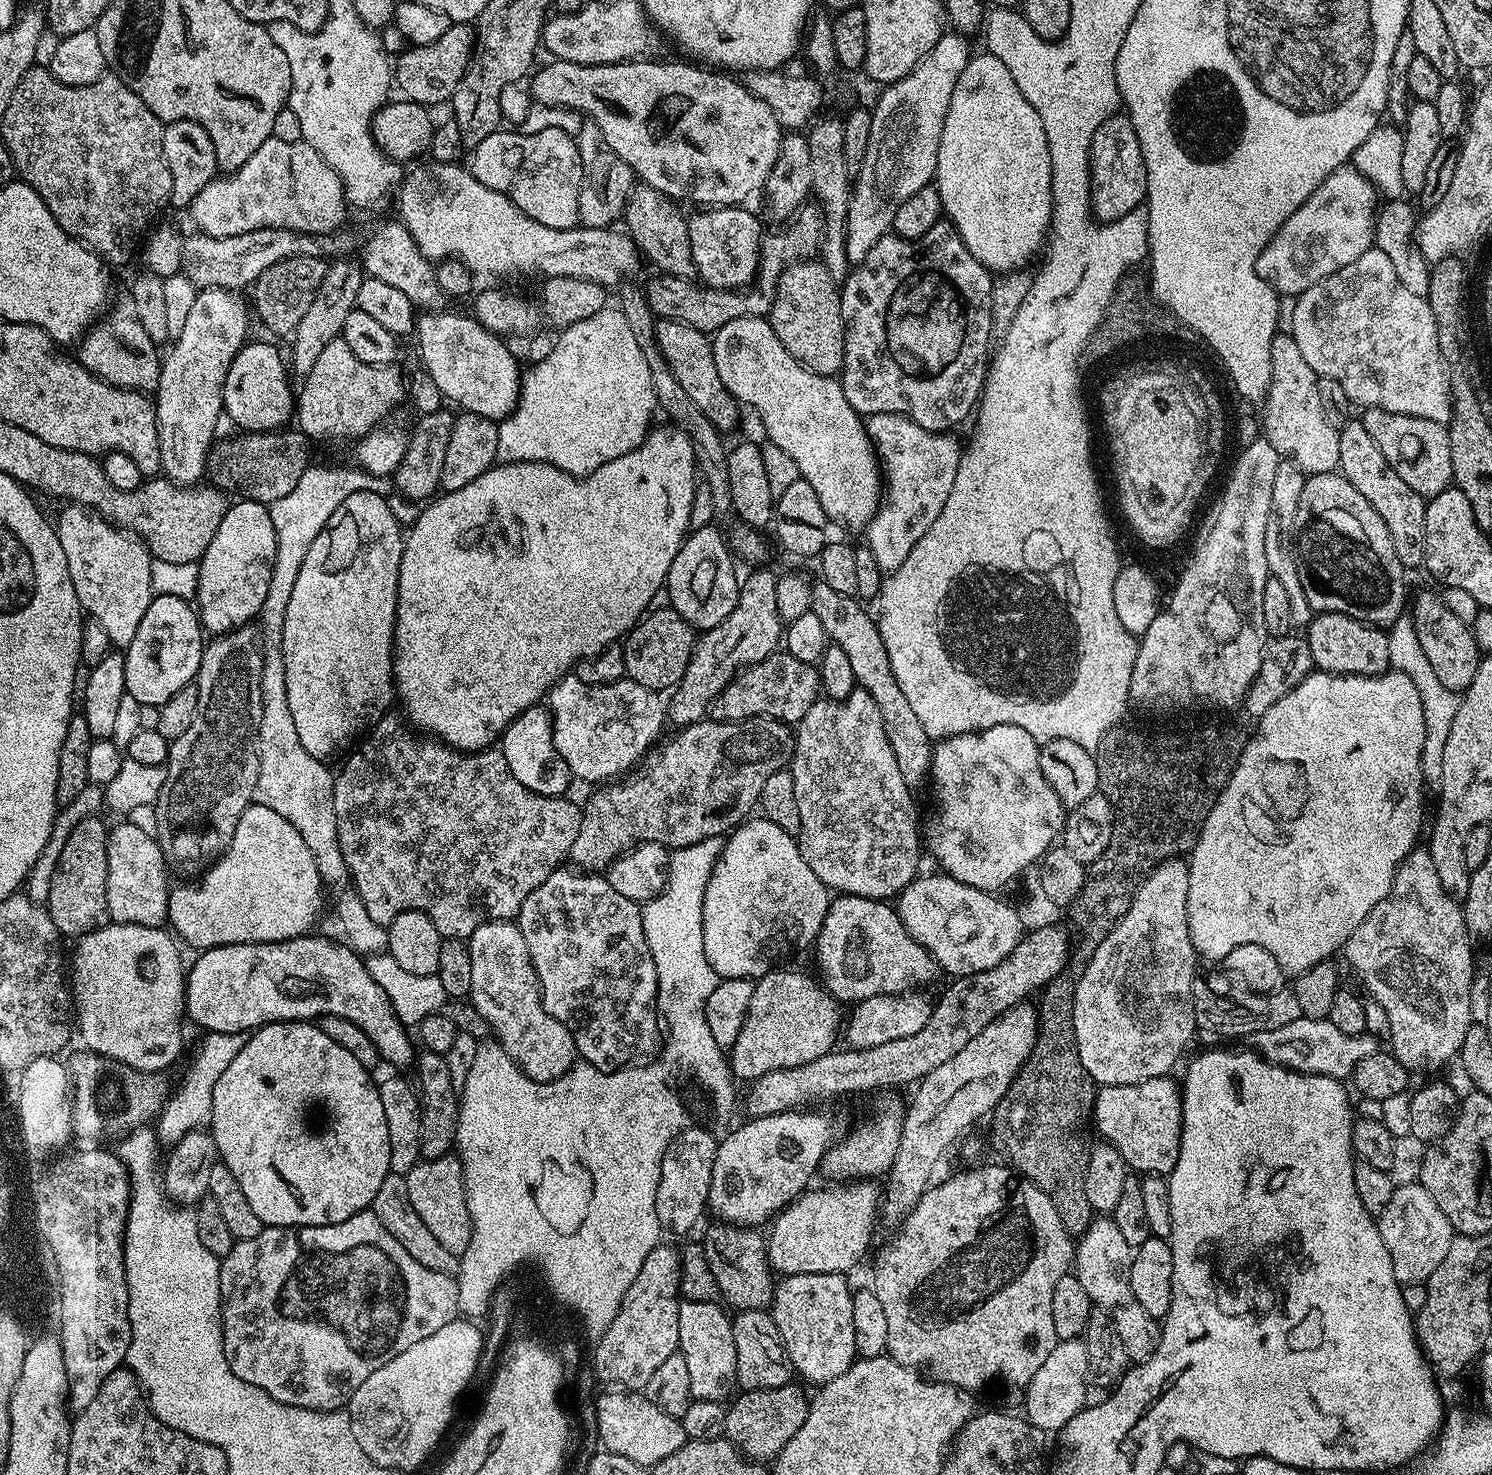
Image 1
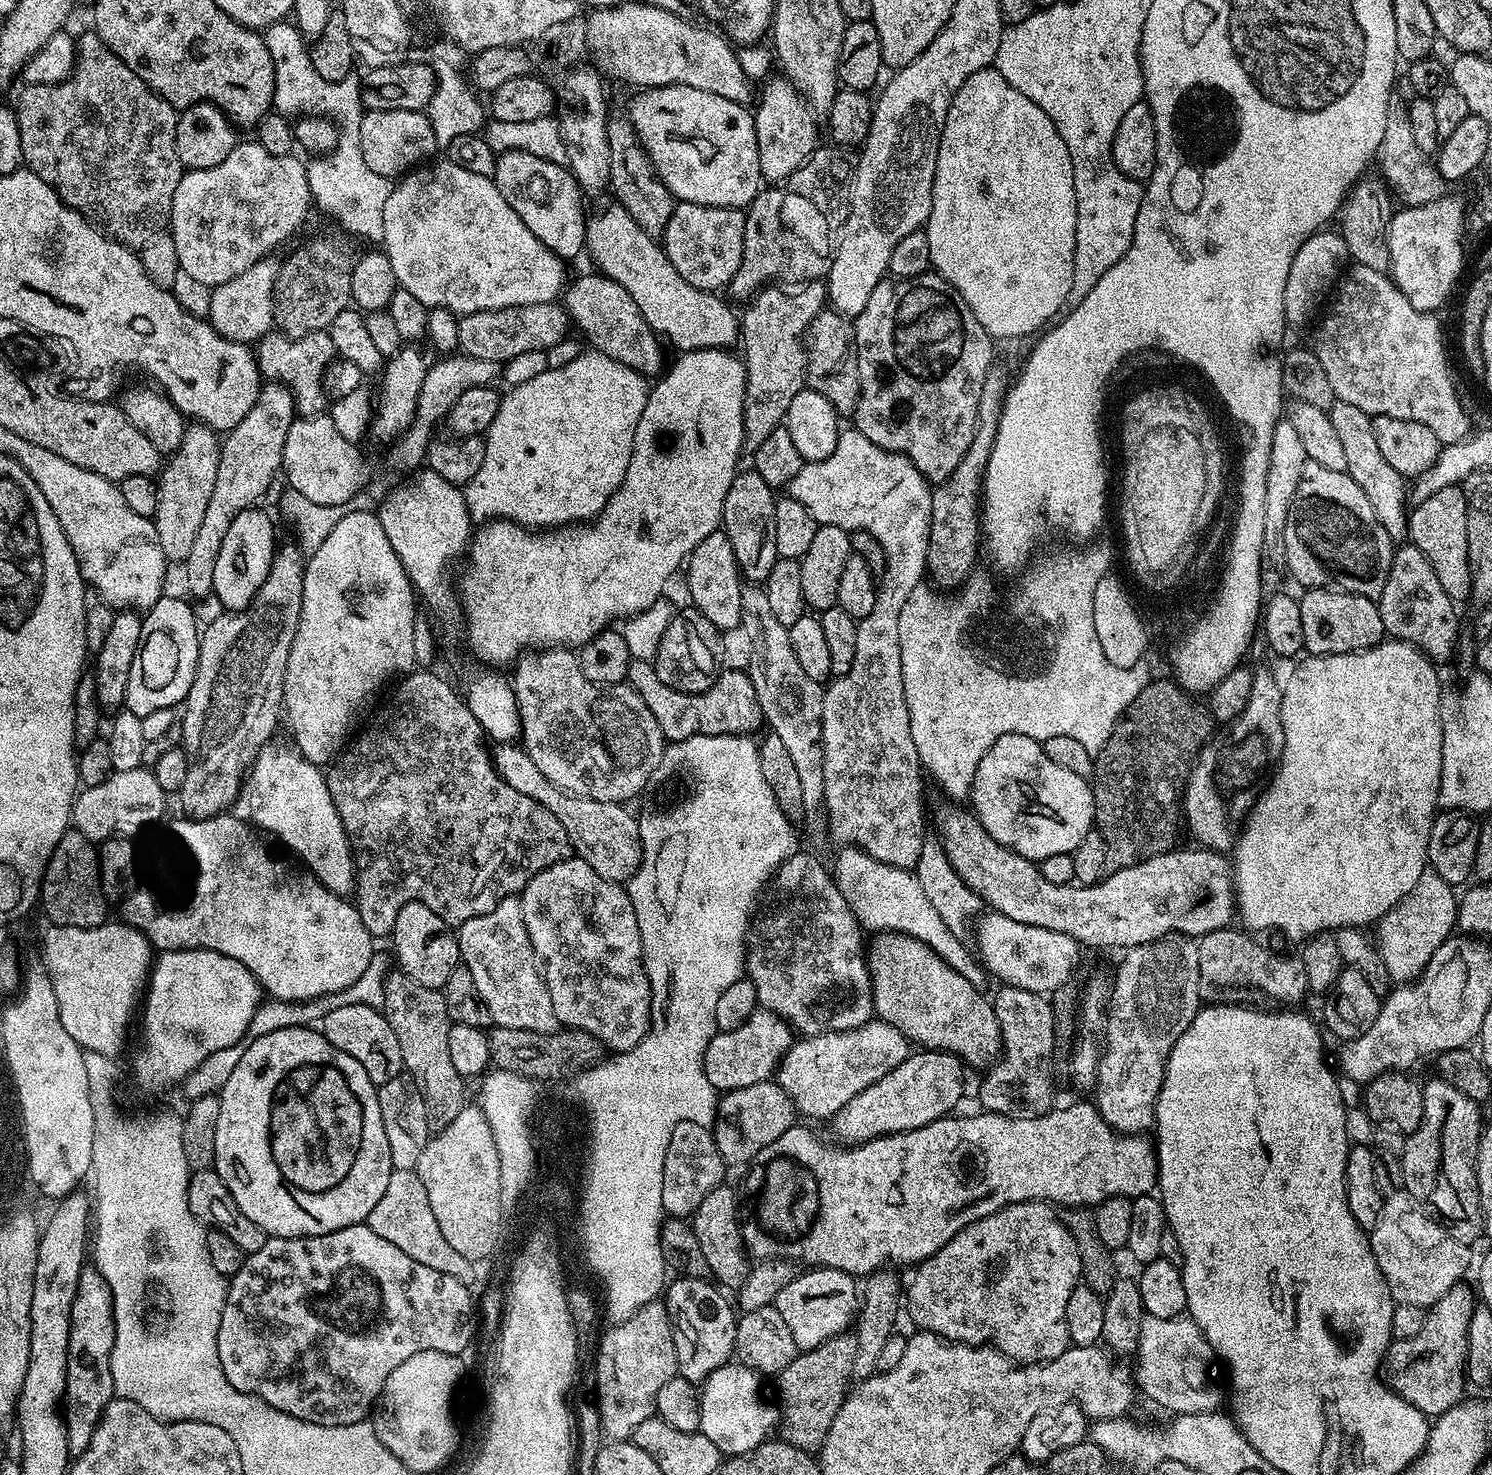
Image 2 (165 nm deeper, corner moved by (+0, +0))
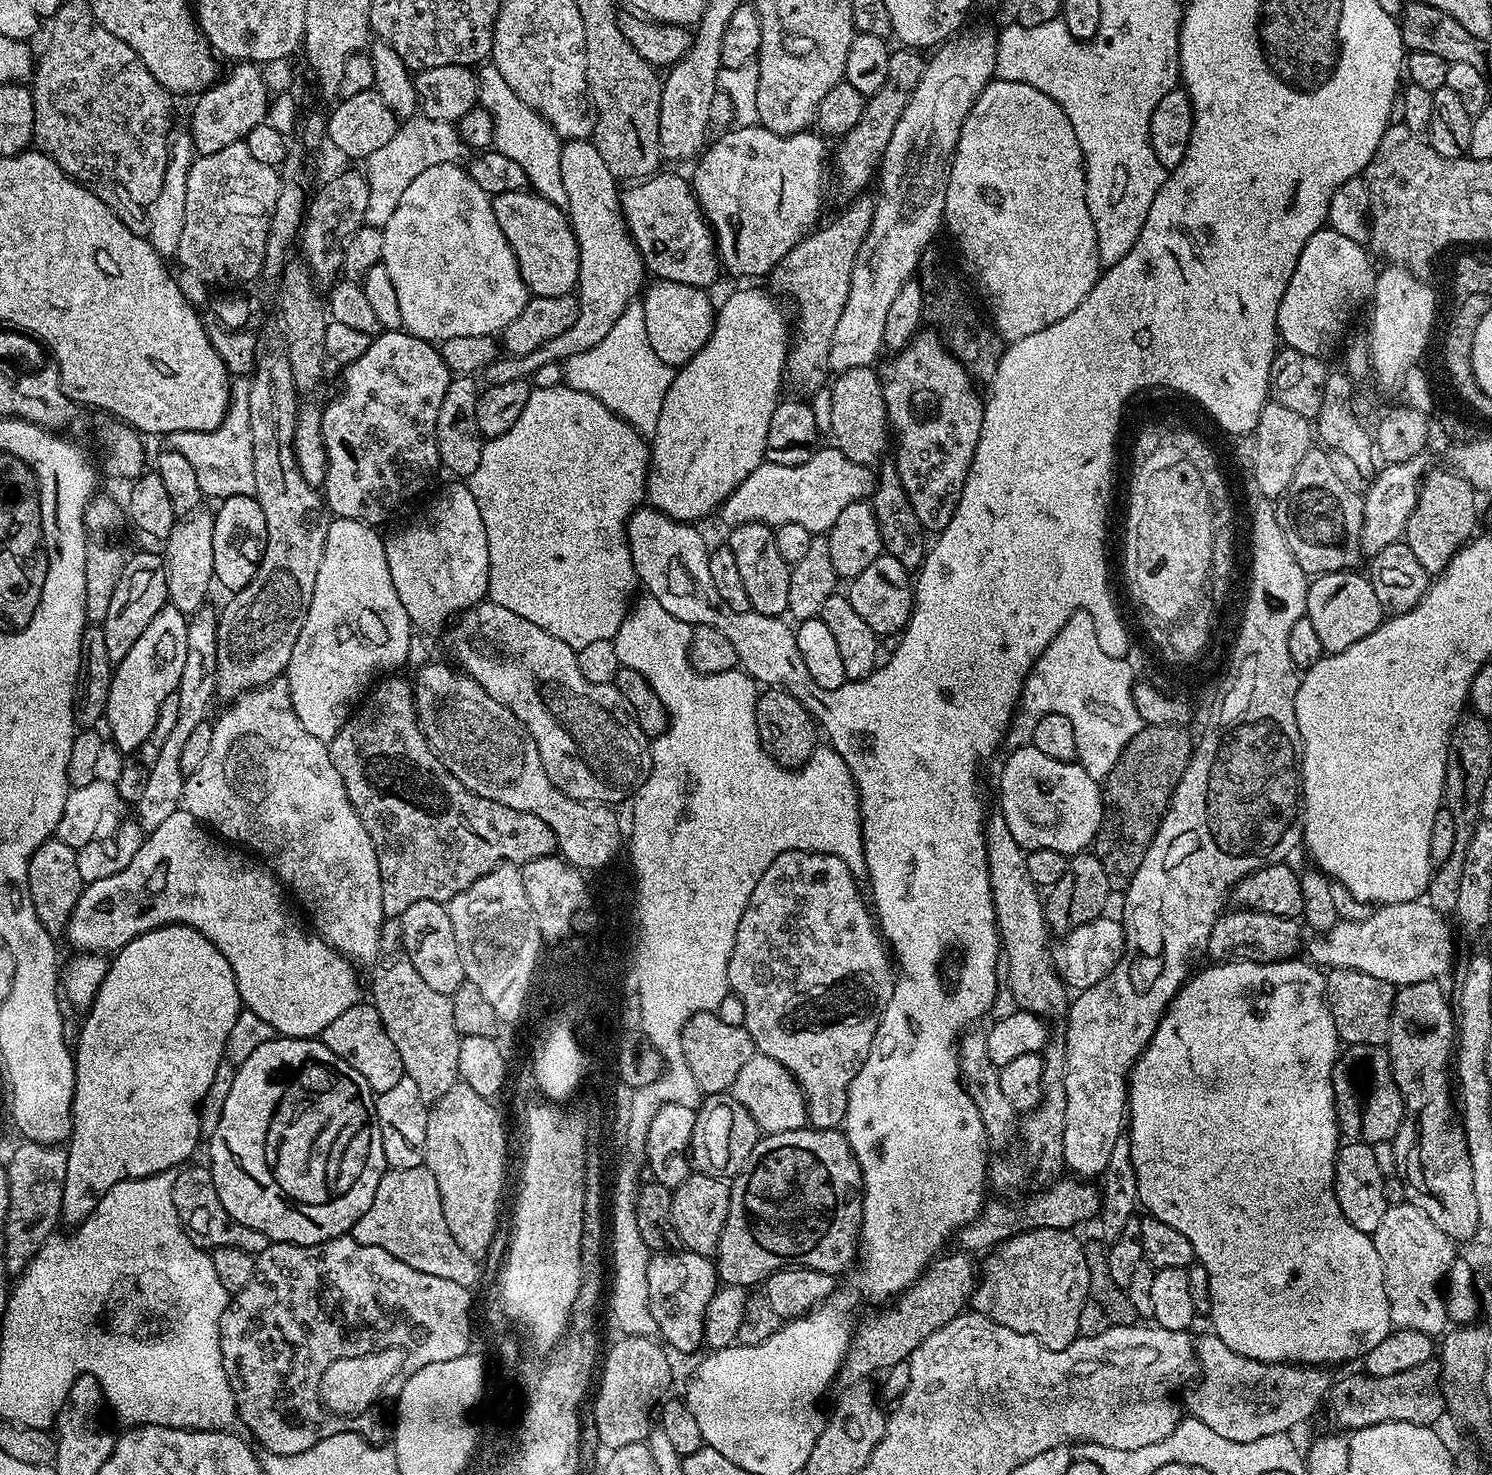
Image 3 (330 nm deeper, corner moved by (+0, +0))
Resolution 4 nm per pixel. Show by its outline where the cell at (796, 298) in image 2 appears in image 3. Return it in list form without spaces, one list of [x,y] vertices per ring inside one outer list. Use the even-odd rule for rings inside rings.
[[[861,194],[851,201],[852,204],[844,213],[841,214],[837,220],[832,220],[828,225],[817,227],[815,230],[808,233],[804,239],[797,242],[797,244],[789,250],[787,254],[776,265],[773,266],[770,279],[772,279],[773,293],[779,294],[781,297],[789,296],[790,299],[796,303],[796,320],[794,316],[794,331],[790,336],[790,347],[788,349],[788,360],[784,363],[784,370],[786,373],[786,384],[787,387],[792,387],[796,394],[804,394],[800,392],[816,392],[824,384],[824,375],[829,375],[830,369],[828,367],[828,359],[830,358],[830,346],[834,342],[834,330],[838,330],[838,318],[842,318],[842,310],[846,306],[846,298],[850,294],[850,278],[852,277],[852,271],[854,270],[854,262],[858,258],[858,250],[862,246],[862,242],[866,238],[866,234],[870,230],[870,222],[874,222],[874,206],[876,205],[875,195],[872,194]]]

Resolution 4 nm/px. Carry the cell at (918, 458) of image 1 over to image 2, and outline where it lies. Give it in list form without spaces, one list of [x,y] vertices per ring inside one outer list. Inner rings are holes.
[[[848,426],[848,429],[841,431],[836,438],[836,445],[834,450],[826,458],[821,460],[809,460],[804,463],[802,470],[798,470],[798,474],[794,474],[794,478],[786,485],[787,495],[793,496],[798,502],[802,502],[802,506],[806,506],[806,510],[810,510],[810,514],[815,518],[817,525],[829,524],[830,526],[842,526],[849,534],[854,532],[866,532],[874,534],[874,538],[878,538],[878,542],[882,542],[882,550],[884,551],[884,572],[878,577],[876,586],[876,597],[874,598],[874,610],[870,610],[870,614],[866,614],[866,618],[856,621],[856,637],[854,638],[854,663],[850,665],[850,670],[845,676],[837,676],[824,688],[824,701],[822,702],[822,734],[820,735],[820,745],[822,746],[822,778],[824,779],[824,806],[823,813],[828,821],[828,834],[834,841],[837,840],[837,845],[851,846],[853,848],[861,848],[866,854],[870,854],[874,858],[878,858],[878,862],[886,862],[895,868],[906,868],[909,870],[915,869],[920,863],[920,855],[926,850],[924,844],[924,780],[922,775],[922,765],[920,763],[920,755],[914,746],[914,738],[910,738],[910,714],[906,710],[906,694],[904,693],[904,683],[902,682],[902,646],[898,646],[898,614],[902,614],[902,606],[906,606],[906,598],[910,598],[911,592],[925,583],[927,566],[927,543],[930,542],[930,524],[931,524],[931,498],[933,485],[928,483],[926,477],[918,470],[918,466],[914,466],[914,462],[910,462],[910,458],[906,458],[897,452],[888,452],[882,446],[876,446],[874,442],[870,442],[870,438],[866,438],[866,434],[862,434],[855,426]]]

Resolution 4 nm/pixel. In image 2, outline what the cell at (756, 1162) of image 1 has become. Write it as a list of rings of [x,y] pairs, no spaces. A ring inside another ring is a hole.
[[[923,1049],[909,1053],[894,1070],[860,1091],[831,1117],[835,1139],[844,1146],[865,1144],[879,1136],[909,1132],[944,1119],[962,1096],[962,1067],[963,1061],[952,1052]]]

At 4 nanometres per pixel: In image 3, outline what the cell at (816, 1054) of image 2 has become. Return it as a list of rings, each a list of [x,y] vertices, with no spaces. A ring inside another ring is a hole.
[[[752,1056],[742,1070],[738,1070],[738,1078],[734,1078],[730,1094],[746,1110],[750,1110],[761,1131],[767,1135],[774,1133],[785,1133],[786,1130],[796,1130],[807,1125],[808,1121],[808,1102],[804,1098],[804,1091],[800,1084],[793,1078],[792,1072],[782,1066],[782,1062],[774,1062],[774,1058]]]

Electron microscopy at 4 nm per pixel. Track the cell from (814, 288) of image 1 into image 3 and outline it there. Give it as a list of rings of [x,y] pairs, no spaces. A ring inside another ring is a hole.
[[[875,367],[855,368],[839,373],[832,384],[832,393],[828,396],[828,424],[832,427],[831,443],[850,458],[850,462],[875,465],[881,459],[884,447],[890,444],[890,429],[888,427],[888,407],[884,401],[884,387],[880,385],[880,378]]]

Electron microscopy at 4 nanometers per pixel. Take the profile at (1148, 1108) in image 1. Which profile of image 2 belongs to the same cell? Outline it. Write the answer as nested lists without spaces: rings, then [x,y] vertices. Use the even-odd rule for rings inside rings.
[[[1095,1103],[1068,1104],[1065,1108],[1056,1106],[1044,1115],[1034,1118],[1014,1118],[985,1110],[978,1112],[977,1116],[949,1114],[942,1120],[935,1120],[909,1132],[879,1136],[873,1140],[867,1140],[865,1144],[851,1146],[827,1144],[822,1137],[815,1136],[810,1129],[800,1128],[800,1126],[793,1126],[790,1130],[786,1130],[786,1134],[782,1134],[780,1138],[774,1138],[774,1142],[770,1142],[770,1146],[758,1150],[756,1157],[747,1165],[748,1173],[744,1176],[744,1185],[738,1188],[738,1219],[740,1221],[740,1239],[744,1241],[744,1251],[757,1261],[786,1260],[795,1262],[797,1265],[804,1264],[800,1266],[842,1270],[853,1278],[867,1278],[874,1272],[887,1269],[889,1266],[896,1266],[892,1264],[919,1266],[923,1260],[929,1260],[935,1252],[942,1250],[942,1246],[946,1246],[946,1242],[950,1242],[950,1238],[957,1236],[966,1226],[1011,1204],[1039,1200],[1053,1206],[1083,1208],[1100,1204],[1103,1200],[1109,1200],[1111,1196],[1129,1198],[1146,1196],[1157,1187],[1160,1165],[1156,1160],[1155,1143],[1144,1134],[1125,1135],[1122,1132],[1113,1131],[1113,1128],[1100,1116]]]

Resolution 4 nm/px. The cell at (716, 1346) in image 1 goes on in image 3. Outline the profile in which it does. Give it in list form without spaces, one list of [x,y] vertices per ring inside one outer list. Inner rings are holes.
[[[687,1250],[655,1253],[648,1261],[646,1287],[650,1290],[650,1314],[658,1322],[663,1343],[680,1352],[696,1352],[702,1348],[706,1310],[718,1287],[715,1263],[707,1256]]]

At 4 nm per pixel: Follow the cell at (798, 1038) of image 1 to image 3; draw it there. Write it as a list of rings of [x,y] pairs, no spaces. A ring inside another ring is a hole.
[[[699,1012],[682,1030],[682,1054],[686,1054],[686,1066],[690,1066],[690,1074],[694,1074],[694,1082],[698,1082],[701,1093],[711,1094],[728,1092],[734,1078],[738,1078],[738,1070],[742,1070],[757,1051],[743,1026],[726,1026],[715,1012]]]

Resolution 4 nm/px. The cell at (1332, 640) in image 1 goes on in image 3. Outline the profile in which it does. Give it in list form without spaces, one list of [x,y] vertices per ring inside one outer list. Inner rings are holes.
[[[1321,571],[1320,577],[1308,585],[1306,594],[1306,619],[1314,626],[1325,653],[1341,652],[1354,642],[1362,642],[1366,634],[1374,634],[1379,624],[1384,623],[1386,613],[1374,594],[1374,586],[1367,575],[1359,576],[1359,571]]]

